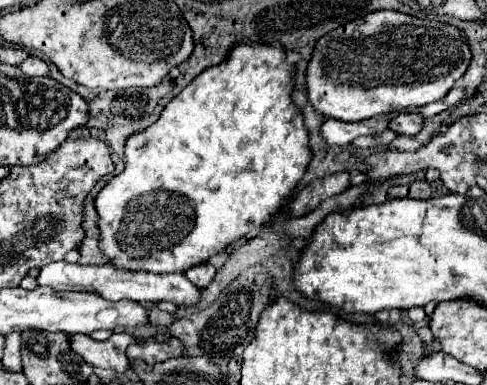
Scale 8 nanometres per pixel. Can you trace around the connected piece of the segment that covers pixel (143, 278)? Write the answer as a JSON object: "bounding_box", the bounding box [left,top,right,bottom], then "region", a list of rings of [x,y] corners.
{"bounding_box":[37,261,199,305],"region":[[[67,261],[49,263],[41,269],[37,277],[39,285],[47,285],[59,291],[89,291],[97,293],[107,301],[121,301],[131,299],[137,303],[157,303],[157,301],[173,301],[175,305],[193,305],[199,301],[199,289],[187,281],[183,273],[147,273],[147,271],[127,271],[113,267],[111,263],[105,265],[71,265]]]}

